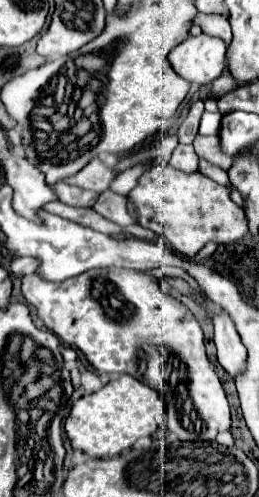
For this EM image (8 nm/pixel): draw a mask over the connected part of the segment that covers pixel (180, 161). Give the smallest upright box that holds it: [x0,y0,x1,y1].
[170,145,198,173]

